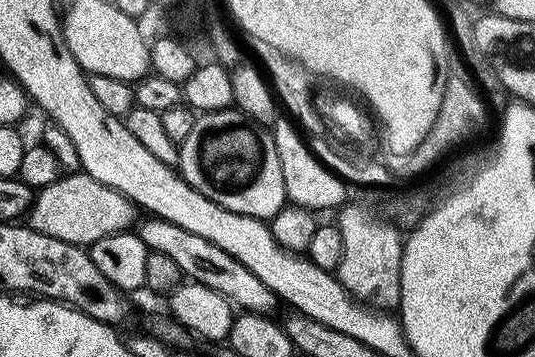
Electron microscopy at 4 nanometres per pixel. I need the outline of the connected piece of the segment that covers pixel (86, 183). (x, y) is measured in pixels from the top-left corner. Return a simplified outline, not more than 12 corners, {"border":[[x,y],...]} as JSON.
{"border":[[78,170],[32,197],[27,224],[88,246],[132,229],[137,205]]}

